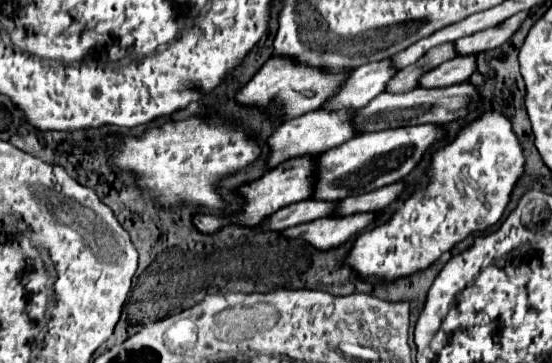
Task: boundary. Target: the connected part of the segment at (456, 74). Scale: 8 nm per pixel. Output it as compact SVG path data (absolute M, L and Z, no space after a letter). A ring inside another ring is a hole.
M457 56L453 60L447 60L445 64L421 74L419 86L421 88L443 88L465 82L475 72L475 56Z

